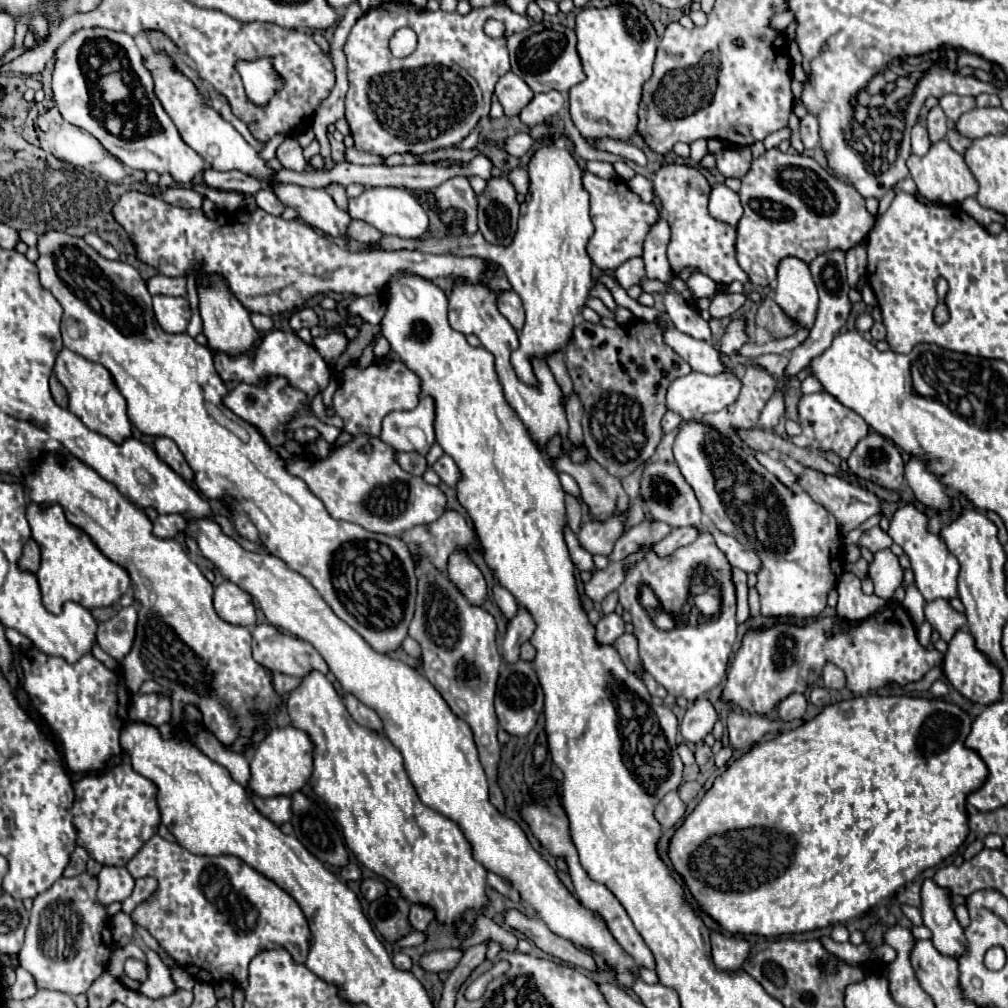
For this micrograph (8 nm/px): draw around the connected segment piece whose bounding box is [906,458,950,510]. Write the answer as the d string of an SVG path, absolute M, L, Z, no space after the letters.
M910 458L906 464L906 478L910 488L916 494L916 500L920 500L924 506L934 510L944 510L950 506L950 498L946 494L946 488L940 484L940 480L930 474L924 464L916 458Z

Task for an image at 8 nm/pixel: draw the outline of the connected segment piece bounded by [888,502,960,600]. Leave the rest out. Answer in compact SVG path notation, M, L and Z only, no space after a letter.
M906 502L900 506L890 522L888 534L892 540L902 546L902 550L908 554L912 570L914 570L914 584L924 596L924 600L936 600L936 598L954 598L956 588L958 588L958 574L960 574L960 564L956 556L952 556L940 538L940 534L932 534L928 530L928 516L924 510L920 510L914 502Z

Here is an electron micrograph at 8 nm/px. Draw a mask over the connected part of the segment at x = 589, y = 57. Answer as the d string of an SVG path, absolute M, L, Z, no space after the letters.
M614 4L604 10L582 8L576 18L578 54L586 80L570 88L570 114L586 140L630 140L638 134L642 86L652 76L656 32L632 4Z

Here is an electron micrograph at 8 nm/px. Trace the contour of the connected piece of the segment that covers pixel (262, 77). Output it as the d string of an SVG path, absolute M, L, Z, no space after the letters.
M268 58L254 62L240 62L236 68L242 76L246 94L254 104L260 106L266 104L272 92L276 92L276 88L282 88L282 80L280 76L276 76L276 72L272 72L272 64Z

